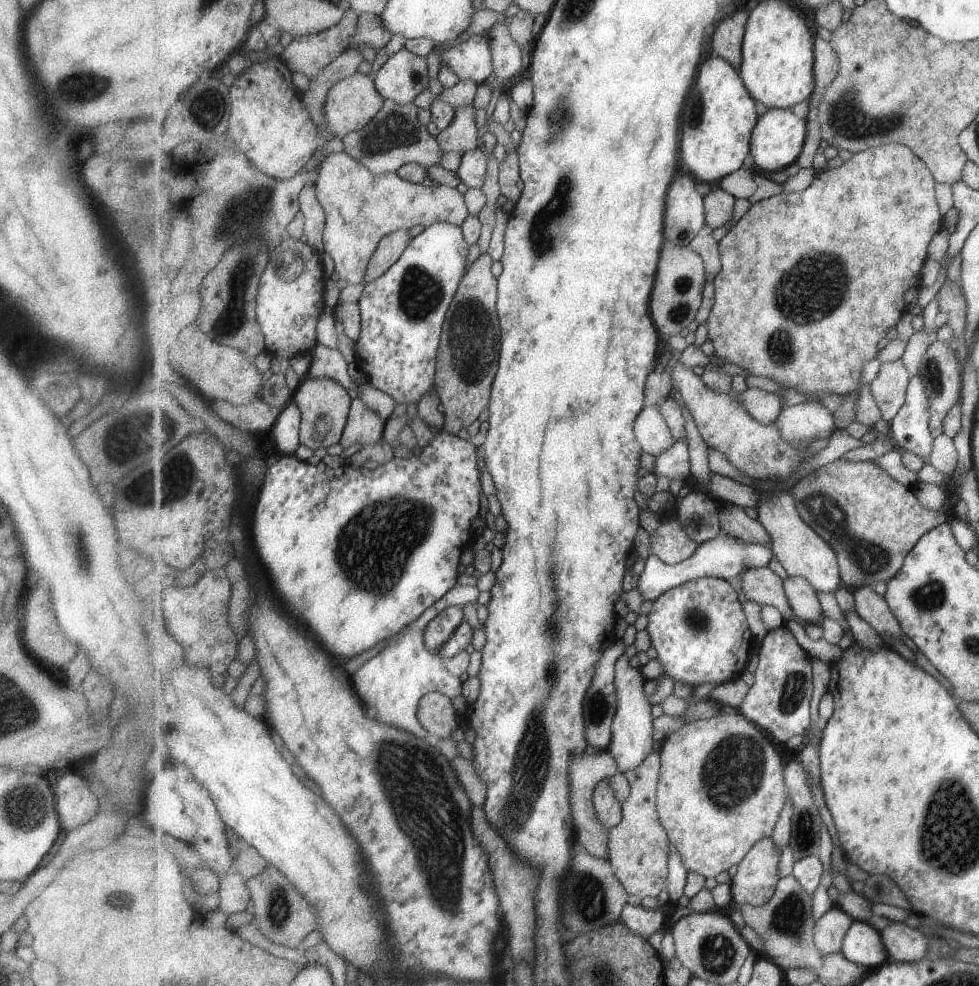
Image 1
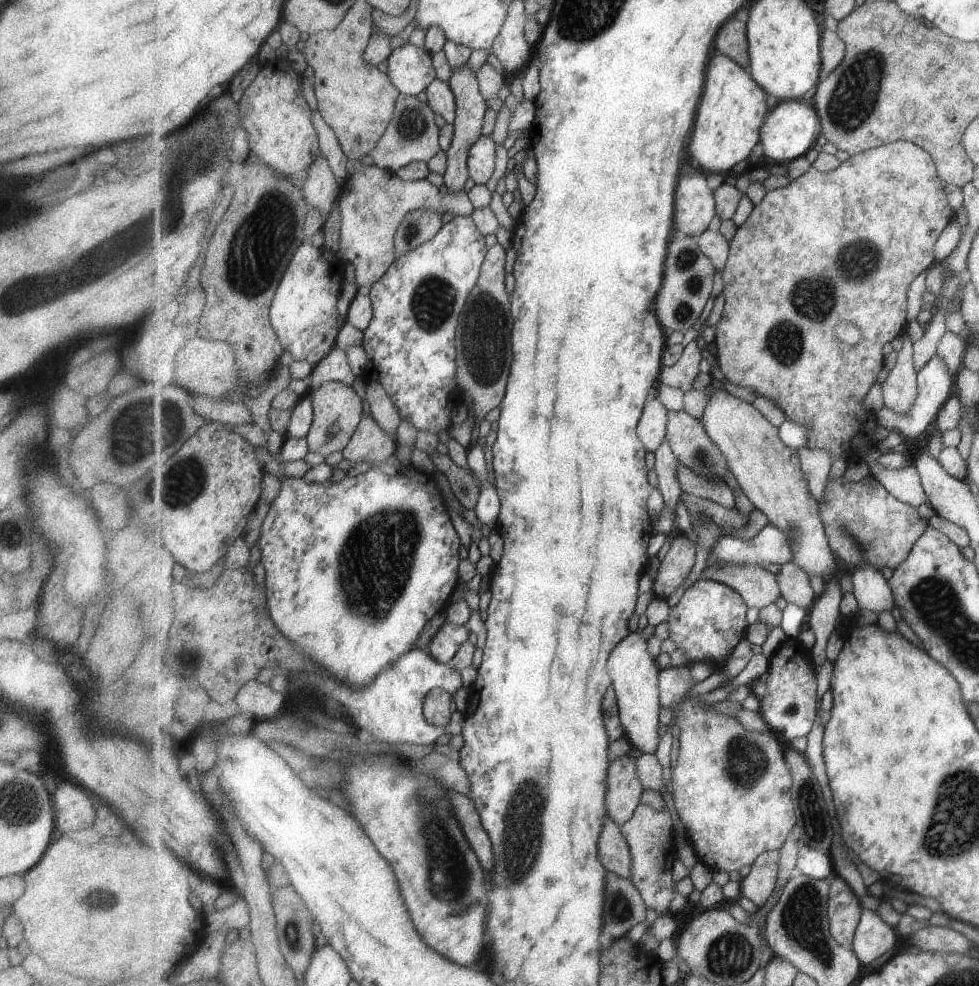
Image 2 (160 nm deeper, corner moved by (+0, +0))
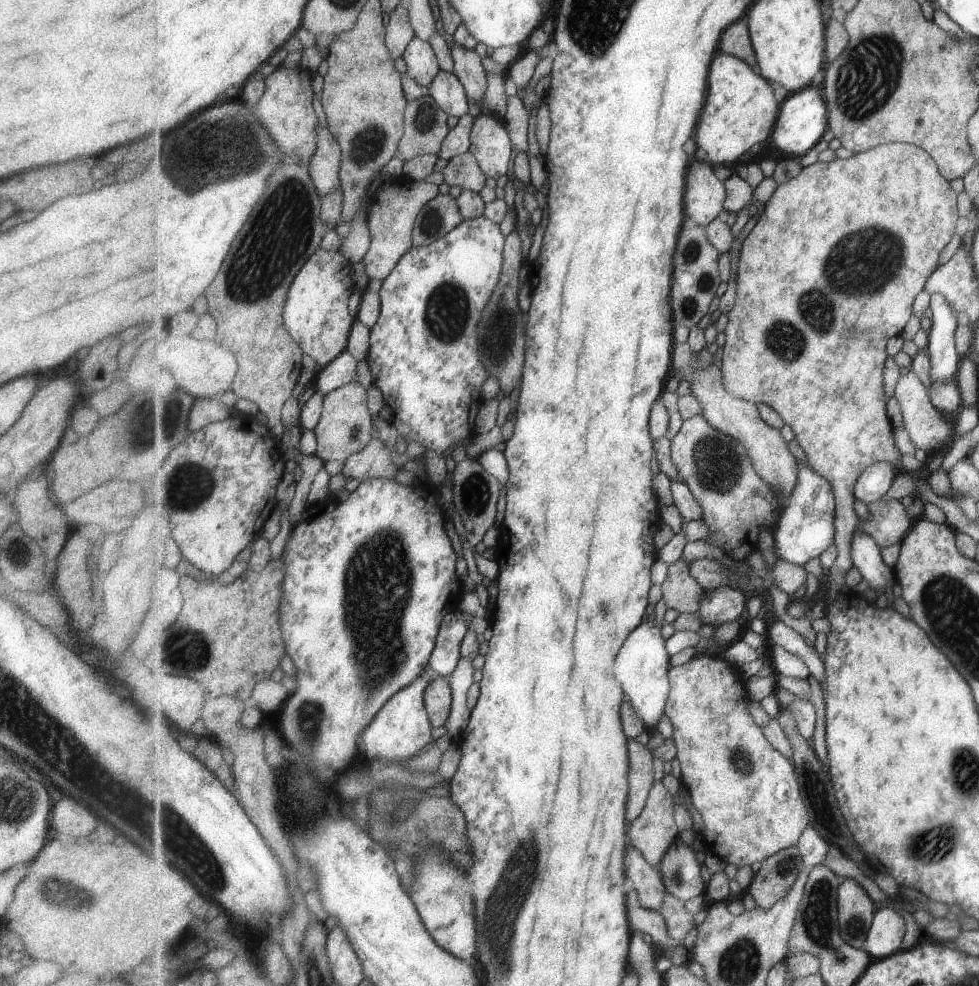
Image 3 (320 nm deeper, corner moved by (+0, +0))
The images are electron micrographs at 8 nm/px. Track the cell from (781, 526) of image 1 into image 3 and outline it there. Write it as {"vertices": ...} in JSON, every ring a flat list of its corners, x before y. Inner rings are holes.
{"vertices":[[709,365,698,369,683,369,679,372,685,373,685,380,692,384,692,393,701,401,704,406,704,414,707,420,726,435,740,440,754,460,754,465,758,475,766,480,774,491,778,492,778,497,782,504,787,506,788,498,792,495,799,476,799,466,797,458,791,454,787,448,787,441,783,438,781,430,767,424,757,403,736,397,724,383,722,367]]}

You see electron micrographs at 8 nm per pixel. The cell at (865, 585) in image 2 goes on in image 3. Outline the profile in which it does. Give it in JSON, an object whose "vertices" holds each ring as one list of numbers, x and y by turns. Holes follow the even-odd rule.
{"vertices":[[856,528,852,542,852,559,859,568,869,586,876,590,878,596,883,594,887,585,897,582,895,570,884,559,882,548,868,532]]}

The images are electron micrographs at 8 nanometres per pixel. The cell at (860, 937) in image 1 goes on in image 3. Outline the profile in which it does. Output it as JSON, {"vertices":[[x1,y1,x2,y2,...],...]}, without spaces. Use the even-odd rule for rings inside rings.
{"vertices":[[894,905,878,908,869,931,865,950,879,960,900,951,905,938,905,918,896,912]]}

